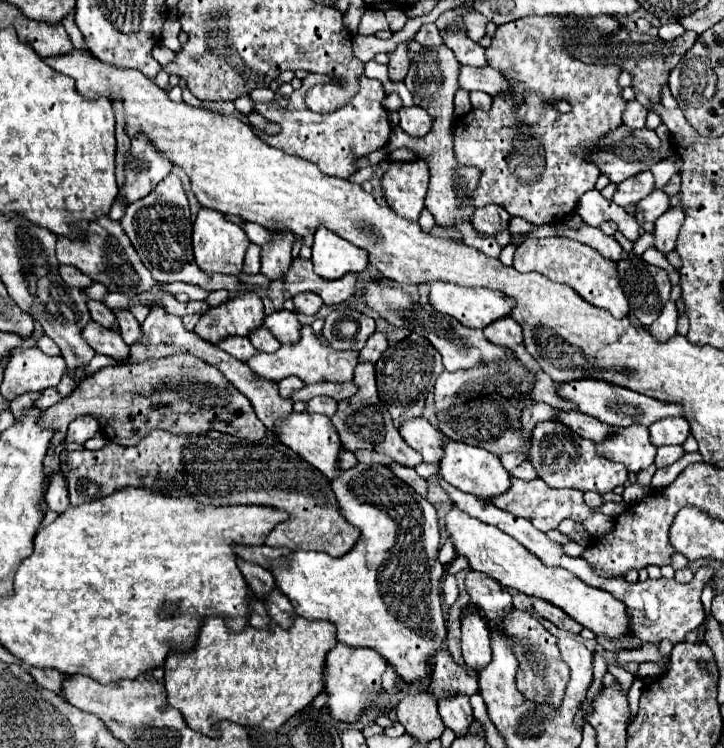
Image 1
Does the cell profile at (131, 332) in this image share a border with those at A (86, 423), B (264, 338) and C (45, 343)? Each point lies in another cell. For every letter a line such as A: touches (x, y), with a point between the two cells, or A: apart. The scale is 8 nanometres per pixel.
A: apart
B: apart
C: apart

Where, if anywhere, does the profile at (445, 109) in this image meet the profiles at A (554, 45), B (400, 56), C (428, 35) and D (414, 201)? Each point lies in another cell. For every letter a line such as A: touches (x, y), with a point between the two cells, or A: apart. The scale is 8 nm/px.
A: touches (465, 164)
B: touches (407, 72)
C: touches (432, 46)
D: touches (428, 179)

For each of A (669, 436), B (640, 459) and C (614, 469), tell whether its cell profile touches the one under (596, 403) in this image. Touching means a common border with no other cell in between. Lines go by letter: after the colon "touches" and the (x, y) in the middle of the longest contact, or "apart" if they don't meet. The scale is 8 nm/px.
A: touches (666, 416)
B: touches (632, 425)
C: apart

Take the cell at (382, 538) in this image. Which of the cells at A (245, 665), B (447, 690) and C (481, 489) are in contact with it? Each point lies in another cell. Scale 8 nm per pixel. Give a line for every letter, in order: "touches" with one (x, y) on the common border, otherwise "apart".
A: touches (322, 620)
B: touches (438, 653)
C: apart

